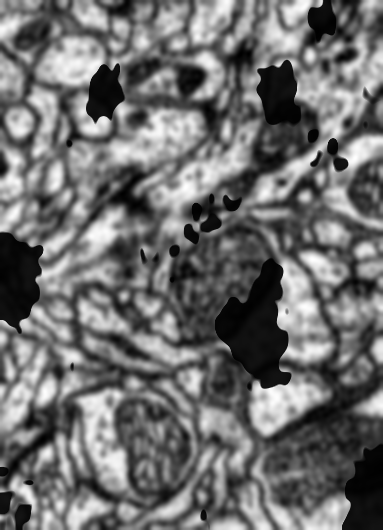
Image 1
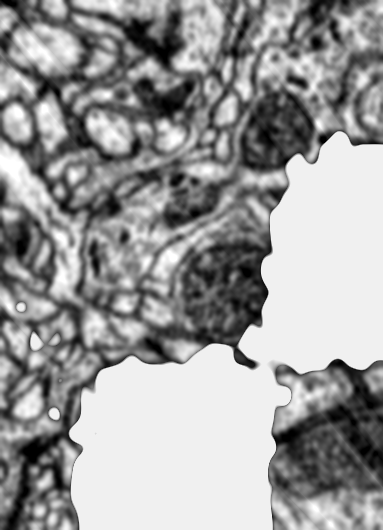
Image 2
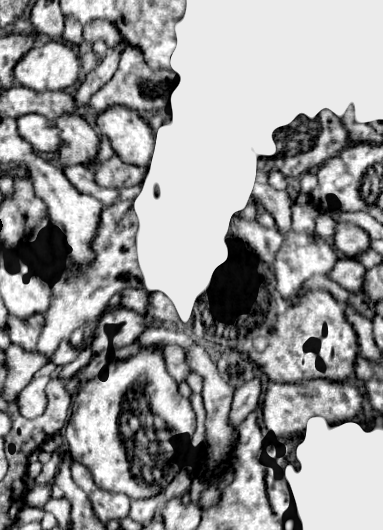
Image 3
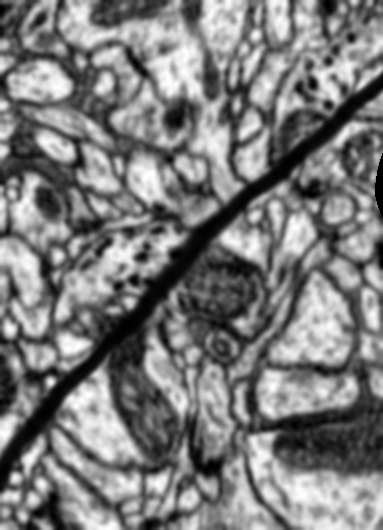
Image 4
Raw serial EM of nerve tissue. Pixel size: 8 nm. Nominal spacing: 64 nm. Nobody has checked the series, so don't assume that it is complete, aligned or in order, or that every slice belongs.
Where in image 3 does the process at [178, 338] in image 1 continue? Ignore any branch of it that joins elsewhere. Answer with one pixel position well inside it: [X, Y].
[163, 306]

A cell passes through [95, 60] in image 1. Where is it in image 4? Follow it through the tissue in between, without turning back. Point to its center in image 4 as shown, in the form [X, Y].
[40, 82]

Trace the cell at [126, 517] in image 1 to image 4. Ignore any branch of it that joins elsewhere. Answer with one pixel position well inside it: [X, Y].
[155, 485]

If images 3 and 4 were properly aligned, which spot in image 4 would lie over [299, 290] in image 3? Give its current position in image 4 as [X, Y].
[288, 274]

